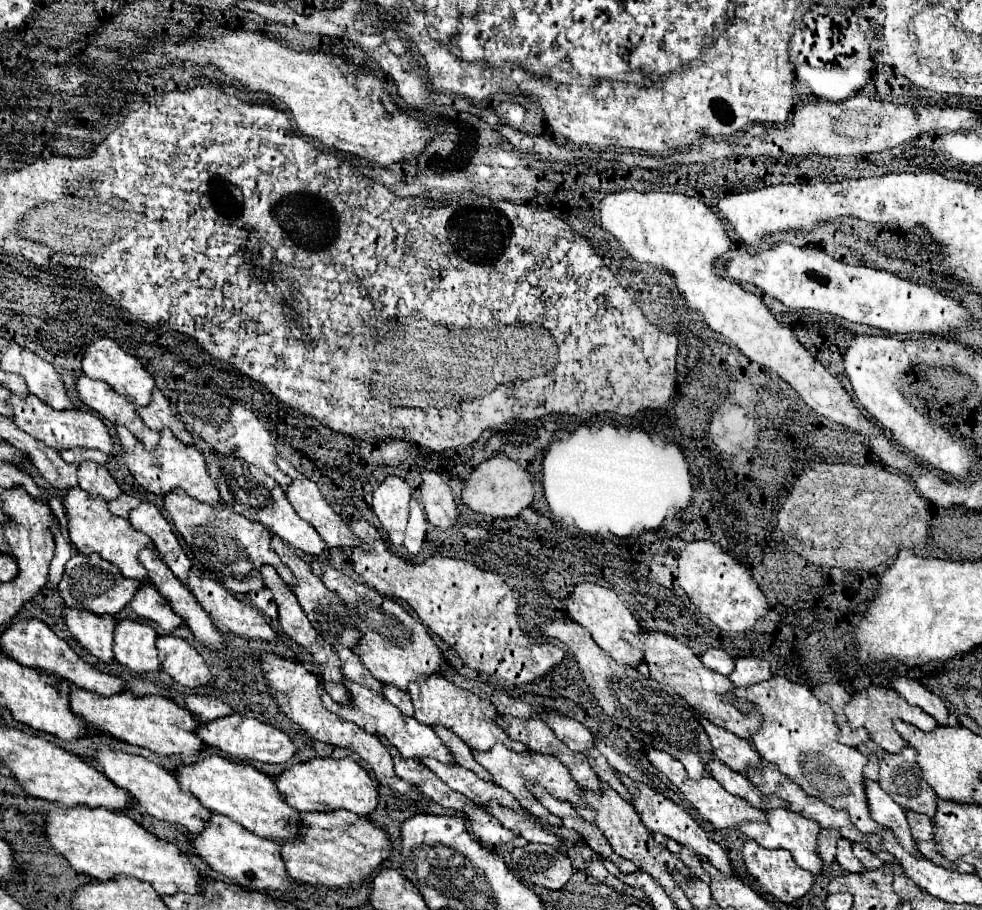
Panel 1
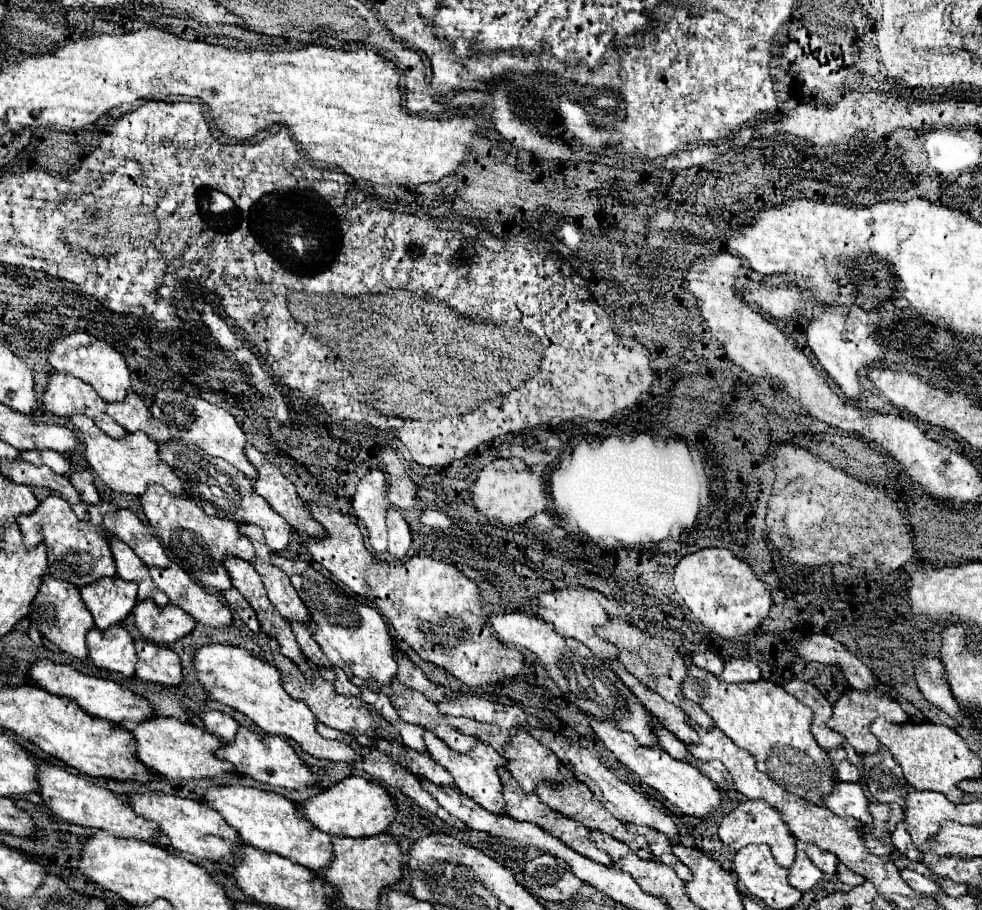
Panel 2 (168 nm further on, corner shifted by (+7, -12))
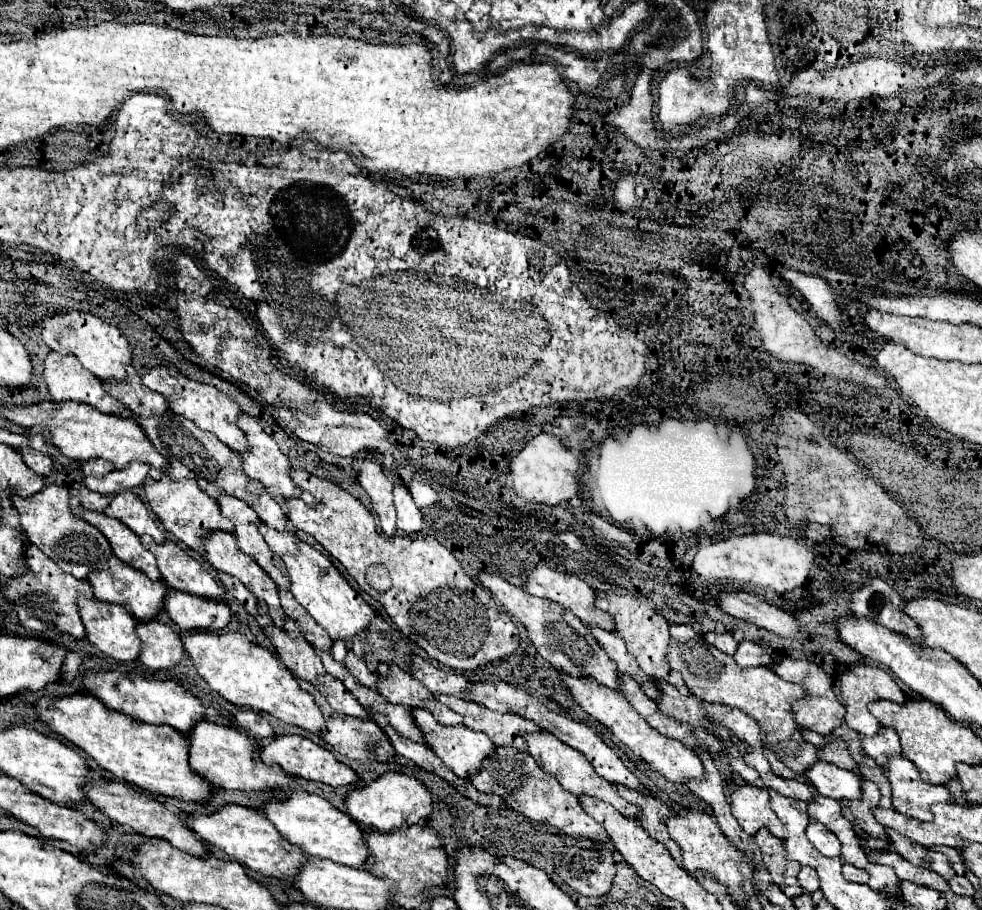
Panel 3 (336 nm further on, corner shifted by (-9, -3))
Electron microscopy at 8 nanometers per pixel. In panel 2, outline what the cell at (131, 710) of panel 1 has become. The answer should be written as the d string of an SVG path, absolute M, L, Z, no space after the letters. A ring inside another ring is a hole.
M158 716L156 720L152 718L152 720L146 720L146 722L140 722L140 724L126 722L124 728L128 728L136 736L138 758L148 768L156 770L158 774L162 774L166 778L204 780L204 778L216 778L224 772L236 774L236 770L228 762L216 758L216 750L220 750L224 744L216 736L212 736L210 732L206 732L198 726L178 722L176 718Z

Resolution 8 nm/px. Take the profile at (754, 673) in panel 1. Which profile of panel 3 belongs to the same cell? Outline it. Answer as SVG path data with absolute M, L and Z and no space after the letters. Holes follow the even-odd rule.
M742 641L738 645L738 651L734 653L734 661L740 667L768 667L772 665L772 657L754 641Z

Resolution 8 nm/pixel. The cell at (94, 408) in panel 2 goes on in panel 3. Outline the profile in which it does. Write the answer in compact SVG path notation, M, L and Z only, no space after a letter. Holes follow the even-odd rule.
M50 353L46 357L46 363L44 363L44 377L46 377L46 383L48 383L48 391L50 391L50 397L56 401L56 403L62 403L62 401L84 401L104 413L112 413L112 415L118 415L118 417L126 417L130 415L130 409L120 403L118 399L112 399L106 391L104 391L104 383L102 379L98 379L96 375L92 375L90 371L84 371L82 363L76 359L76 355L58 355L58 353Z

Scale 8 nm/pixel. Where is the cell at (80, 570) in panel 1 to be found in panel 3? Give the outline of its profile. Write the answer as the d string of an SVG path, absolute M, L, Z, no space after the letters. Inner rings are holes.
M112 557L112 561L108 561L104 569L88 575L88 581L90 581L98 601L122 605L130 615L134 615L136 621L150 621L154 615L158 615L162 609L164 595L166 595L164 581L148 579L140 569L124 565L124 561L120 561L118 557Z

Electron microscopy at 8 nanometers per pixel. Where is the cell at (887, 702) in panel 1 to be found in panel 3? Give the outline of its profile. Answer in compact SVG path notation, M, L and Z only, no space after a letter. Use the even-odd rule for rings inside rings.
M854 665L854 667L850 667L842 675L840 685L842 685L842 701L844 701L844 707L846 707L846 717L844 717L846 725L850 729L858 731L860 735L866 735L866 737L874 737L882 729L882 725L870 715L868 703L878 701L878 699L888 699L888 701L894 701L894 703L904 703L906 701L906 695L898 687L894 677L890 673L886 673L884 669L874 667L874 665Z

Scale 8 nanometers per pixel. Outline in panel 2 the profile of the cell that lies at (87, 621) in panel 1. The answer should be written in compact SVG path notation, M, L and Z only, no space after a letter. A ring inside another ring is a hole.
M42 576L42 586L40 586L36 598L32 600L30 622L38 628L38 632L44 638L48 638L52 644L56 644L62 652L66 652L78 660L88 658L86 632L94 626L94 620L80 598L80 590L74 584L62 582L54 576Z

